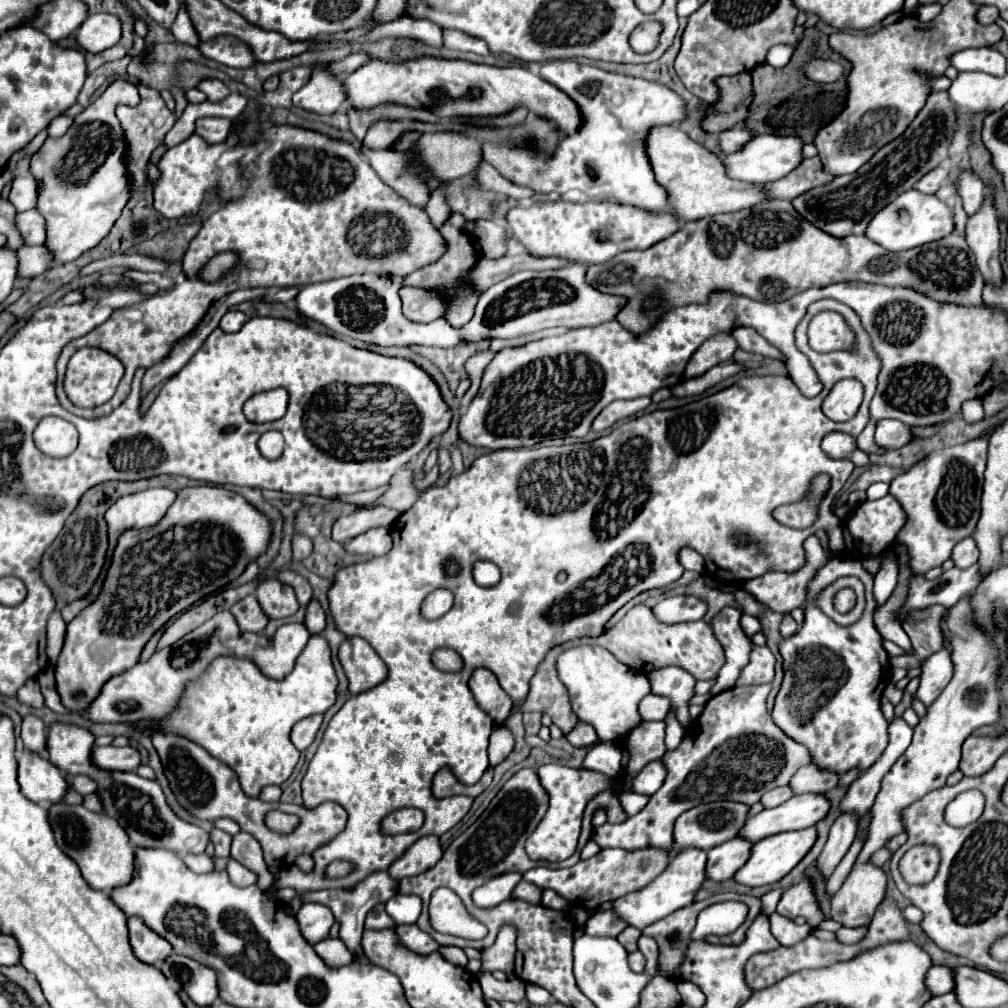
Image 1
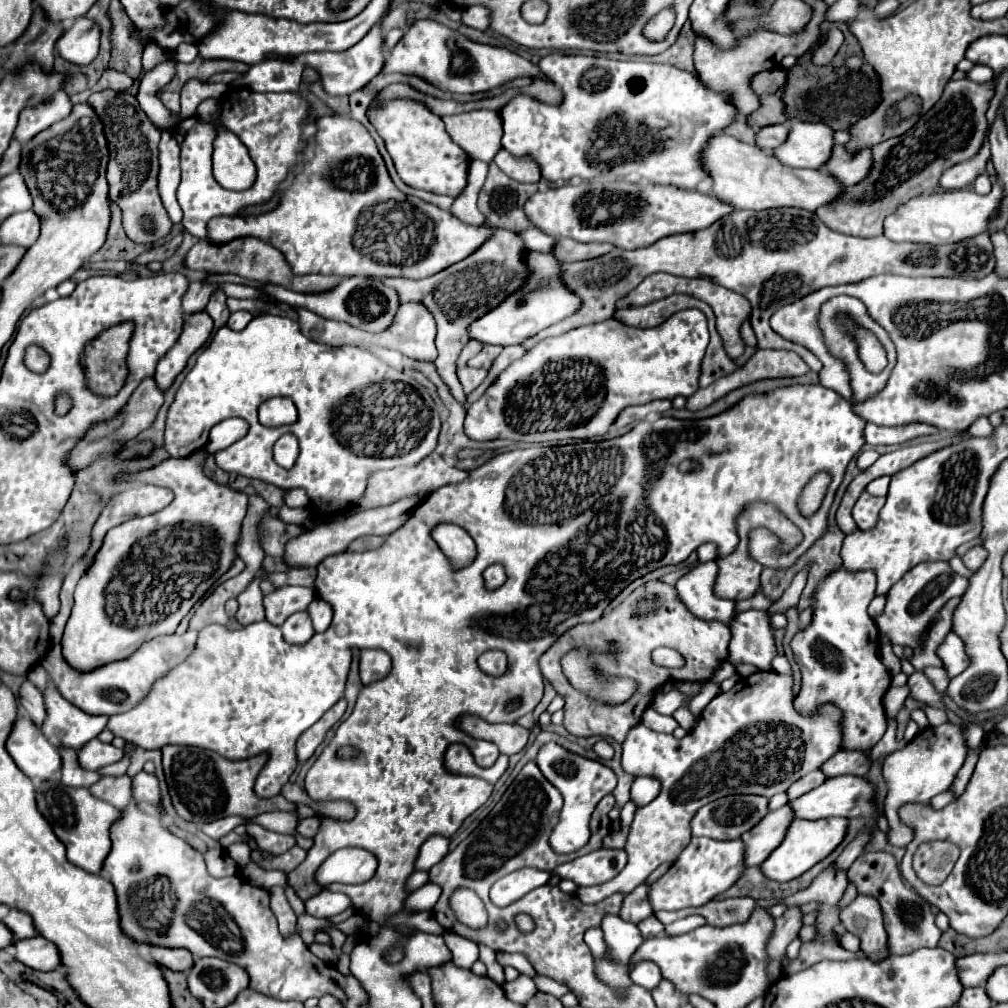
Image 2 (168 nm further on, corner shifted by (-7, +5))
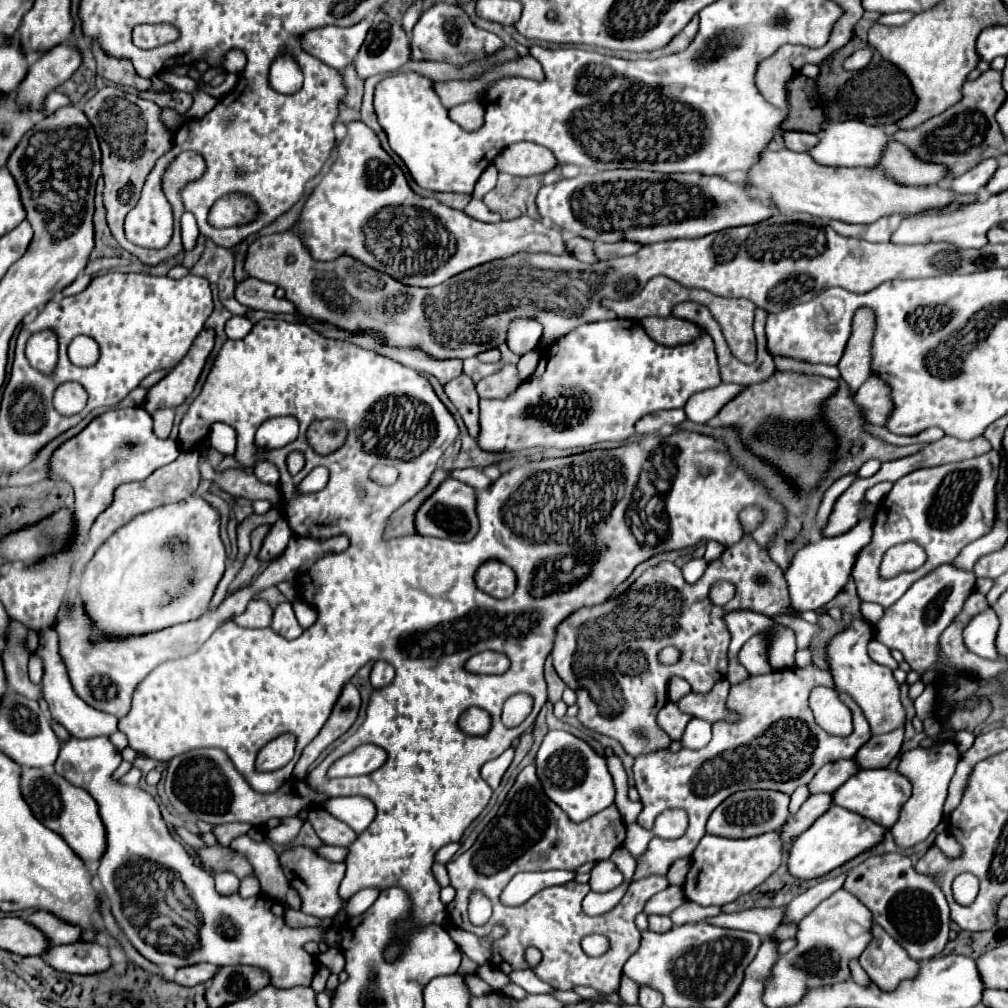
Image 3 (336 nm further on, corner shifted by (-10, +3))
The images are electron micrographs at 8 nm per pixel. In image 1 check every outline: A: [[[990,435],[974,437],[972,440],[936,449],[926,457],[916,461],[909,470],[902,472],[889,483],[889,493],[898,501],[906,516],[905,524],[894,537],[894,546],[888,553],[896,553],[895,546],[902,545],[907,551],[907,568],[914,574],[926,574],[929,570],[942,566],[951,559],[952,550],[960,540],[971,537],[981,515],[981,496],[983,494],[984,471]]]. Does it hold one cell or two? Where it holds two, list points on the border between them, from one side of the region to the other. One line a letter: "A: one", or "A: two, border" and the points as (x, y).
A: one

